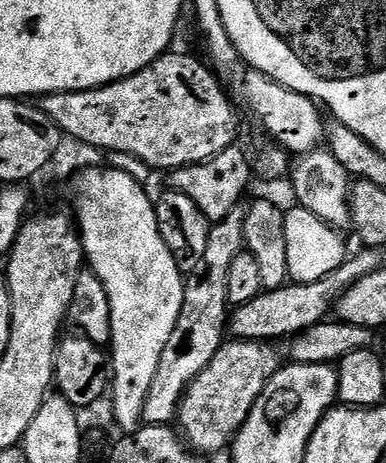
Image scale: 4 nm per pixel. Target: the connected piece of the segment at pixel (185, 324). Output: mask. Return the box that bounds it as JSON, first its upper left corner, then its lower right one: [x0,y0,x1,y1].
[144,207,248,426]

